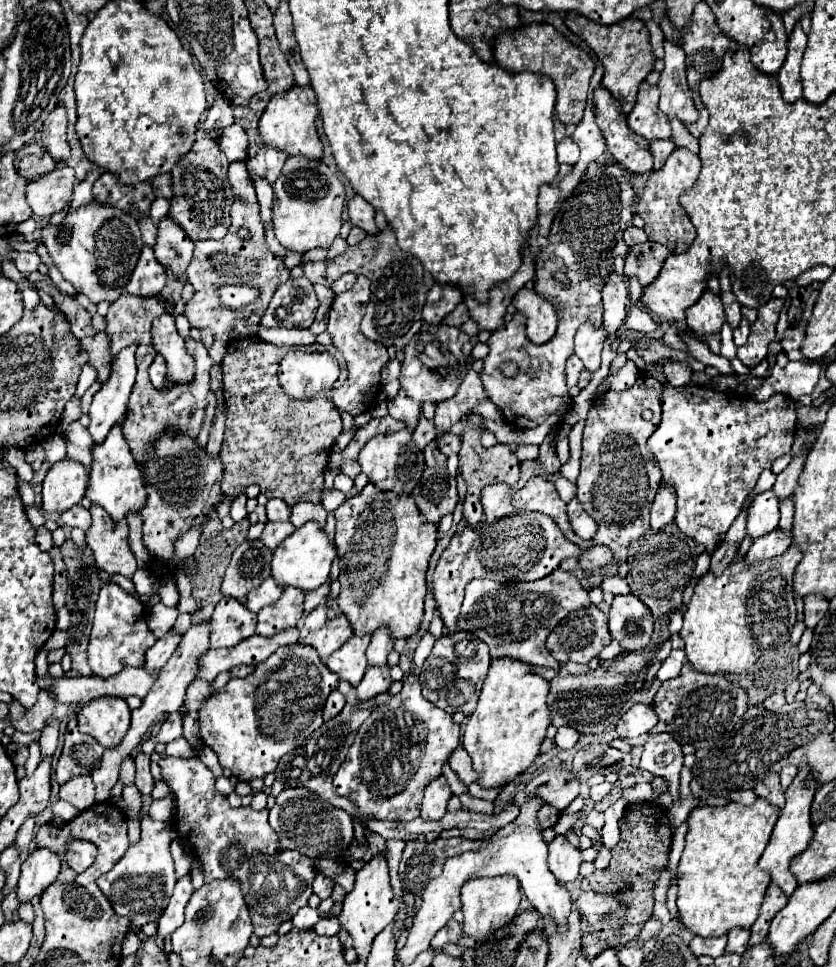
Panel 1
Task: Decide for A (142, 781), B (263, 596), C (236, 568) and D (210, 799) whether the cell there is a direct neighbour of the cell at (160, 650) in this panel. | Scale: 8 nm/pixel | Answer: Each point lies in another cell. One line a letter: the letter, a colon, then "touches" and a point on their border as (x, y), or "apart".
A: apart
B: apart
C: apart
D: apart

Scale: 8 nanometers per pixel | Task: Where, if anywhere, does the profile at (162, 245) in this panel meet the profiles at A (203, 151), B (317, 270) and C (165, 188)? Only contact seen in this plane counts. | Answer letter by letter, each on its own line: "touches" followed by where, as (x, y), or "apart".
A: touches (181, 227)
B: apart
C: apart

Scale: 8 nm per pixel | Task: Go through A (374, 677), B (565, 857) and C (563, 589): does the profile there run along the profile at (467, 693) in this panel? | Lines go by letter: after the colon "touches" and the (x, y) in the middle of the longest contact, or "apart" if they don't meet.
A: apart
B: apart
C: touches (479, 639)

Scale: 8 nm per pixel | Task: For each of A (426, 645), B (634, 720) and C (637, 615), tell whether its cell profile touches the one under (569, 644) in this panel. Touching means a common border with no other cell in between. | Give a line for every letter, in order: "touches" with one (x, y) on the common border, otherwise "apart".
A: apart
B: apart
C: touches (608, 627)

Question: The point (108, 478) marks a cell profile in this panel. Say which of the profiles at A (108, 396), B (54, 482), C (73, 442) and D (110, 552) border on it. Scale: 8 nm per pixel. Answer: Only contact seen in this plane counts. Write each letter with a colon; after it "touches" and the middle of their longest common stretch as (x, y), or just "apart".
A: touches (107, 434)
B: touches (88, 482)
C: touches (91, 456)
D: touches (107, 514)

